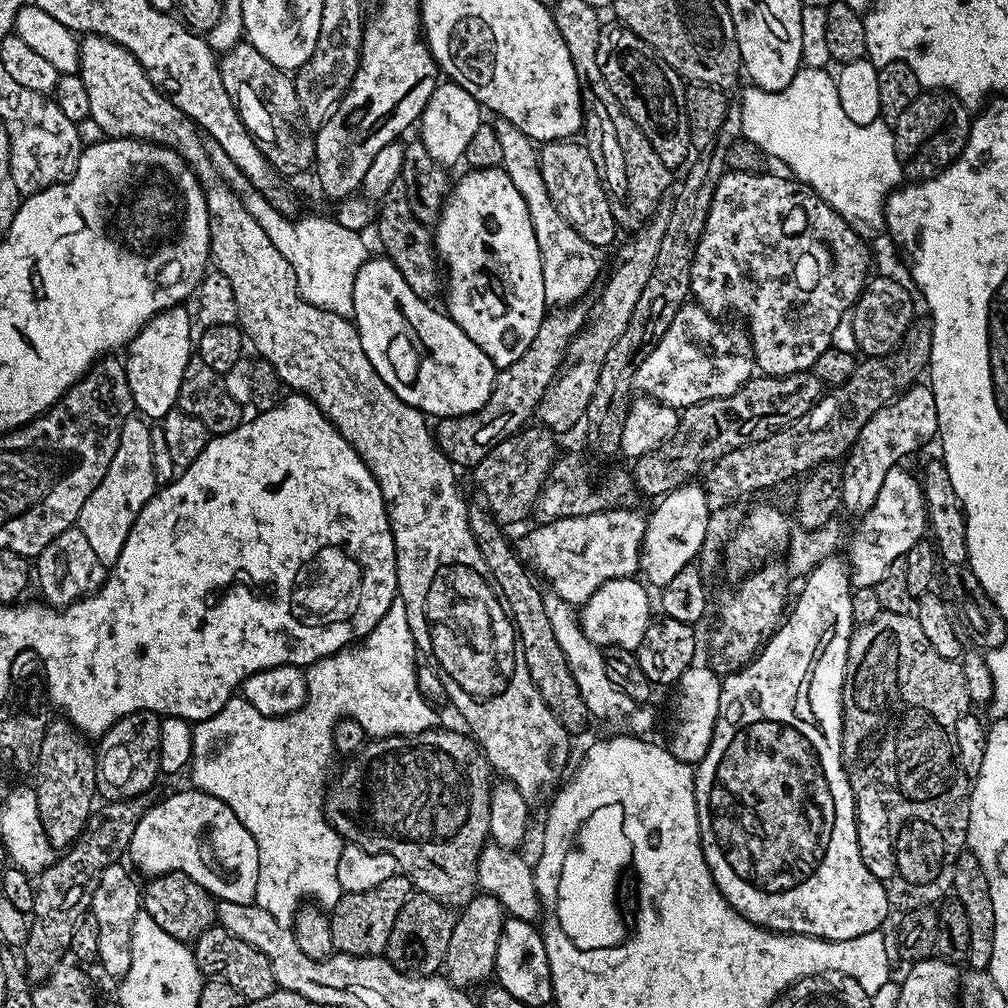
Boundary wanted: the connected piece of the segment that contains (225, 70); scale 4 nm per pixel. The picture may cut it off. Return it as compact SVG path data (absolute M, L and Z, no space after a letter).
M239 42L228 52L223 53L218 60L220 73L222 74L222 86L236 101L236 109L240 111L242 122L248 127L248 133L256 139L260 145L262 154L268 159L269 164L277 173L288 176L296 176L313 167L316 162L316 137L313 129L309 128L302 114L302 106L298 102L295 79L285 69L274 66L270 58L258 54L254 45L247 42Z

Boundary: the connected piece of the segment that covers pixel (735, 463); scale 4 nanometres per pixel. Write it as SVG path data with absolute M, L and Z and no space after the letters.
M917 319L908 327L904 341L890 354L869 356L856 365L854 374L845 384L839 385L829 394L821 395L812 405L807 416L798 418L787 428L771 432L762 442L747 444L741 448L722 454L722 458L712 461L707 469L708 477L702 480L709 497L720 500L736 500L751 492L764 492L775 484L784 484L796 475L807 474L819 464L836 462L852 449L862 426L878 410L895 400L905 388L925 375L932 359L932 326L927 319Z

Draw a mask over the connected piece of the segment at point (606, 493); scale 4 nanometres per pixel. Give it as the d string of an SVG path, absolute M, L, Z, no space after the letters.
M570 452L559 455L553 464L552 487L554 493L547 491L541 495L537 503L534 518L537 523L552 523L562 517L589 516L590 513L607 511L635 511L642 502L639 488L636 487L635 477L628 471L616 471L614 478L608 478L592 489L590 484L591 461L583 454Z

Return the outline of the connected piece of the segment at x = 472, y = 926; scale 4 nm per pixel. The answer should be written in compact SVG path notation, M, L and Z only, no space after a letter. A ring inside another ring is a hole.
M477 894L469 904L459 909L454 930L450 936L450 946L446 946L446 958L442 972L455 988L471 989L471 984L493 975L498 954L498 938L506 919L504 907L496 896Z

